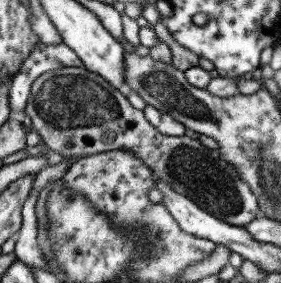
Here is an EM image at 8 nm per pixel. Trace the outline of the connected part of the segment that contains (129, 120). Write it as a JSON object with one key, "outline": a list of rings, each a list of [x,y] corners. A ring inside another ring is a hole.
{"outline":[[[76,67],[46,72],[32,81],[30,91],[23,115],[30,118],[30,128],[38,133],[40,141],[62,157],[85,157],[109,150],[127,149],[140,159],[151,173],[168,183],[175,193],[185,196],[200,210],[204,210],[214,218],[232,226],[245,226],[255,219],[254,213],[257,209],[255,195],[250,192],[246,182],[240,180],[236,170],[220,158],[217,149],[204,148],[198,139],[192,139],[184,134],[182,136],[160,134],[144,118],[142,110],[133,108],[121,91],[112,88],[108,82],[104,82],[96,74]]]}

